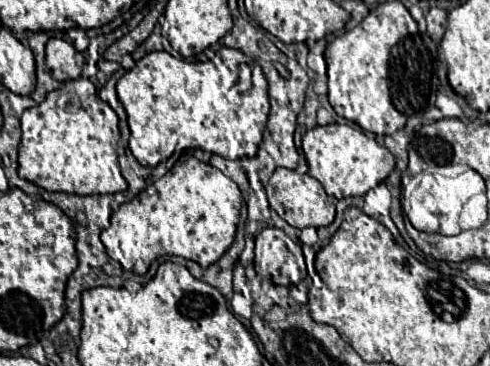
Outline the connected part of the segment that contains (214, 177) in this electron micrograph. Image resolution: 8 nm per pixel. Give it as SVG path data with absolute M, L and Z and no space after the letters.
M192 157L178 161L156 185L150 185L136 199L122 203L112 213L111 224L100 238L109 257L138 275L144 275L148 265L160 255L176 255L208 267L232 245L240 207L242 193L238 185L216 167Z

